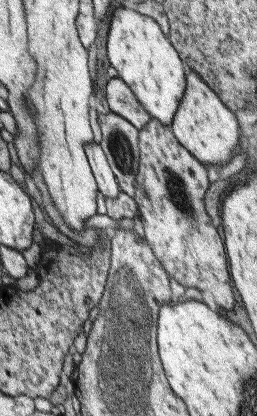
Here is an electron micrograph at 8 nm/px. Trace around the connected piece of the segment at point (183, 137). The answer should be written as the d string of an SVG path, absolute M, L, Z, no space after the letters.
M183 64L185 72L185 94L179 102L170 125L171 133L178 144L186 148L202 165L215 164L219 167L227 164L233 150L239 144L239 128L235 122L233 111L229 112L216 92L195 74L193 70Z

